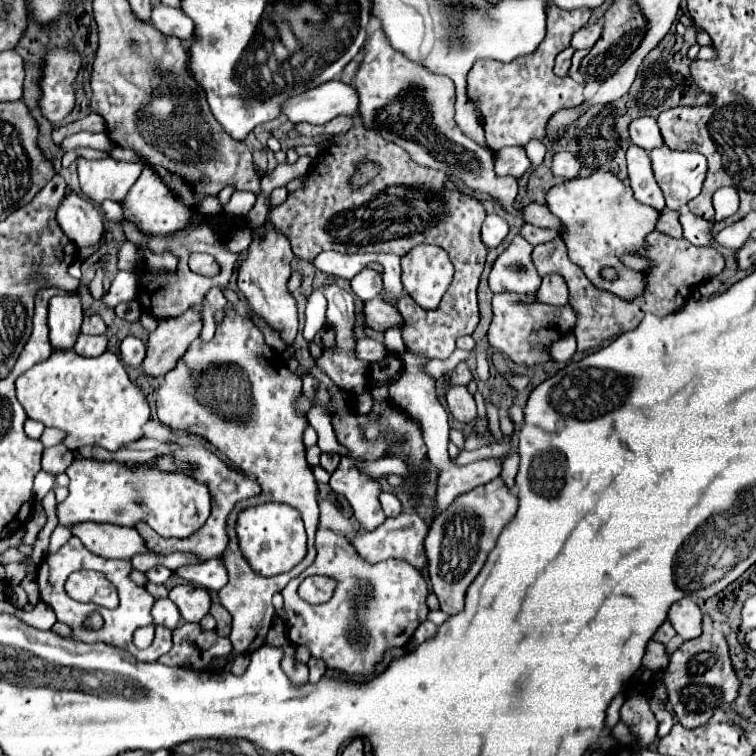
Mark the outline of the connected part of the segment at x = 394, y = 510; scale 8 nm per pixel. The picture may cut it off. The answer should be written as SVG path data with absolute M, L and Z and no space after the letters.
M381 492L381 506L383 506L383 510L385 510L385 516L399 516L401 514L401 502L399 502L399 498L395 496L395 494L391 494L391 492Z

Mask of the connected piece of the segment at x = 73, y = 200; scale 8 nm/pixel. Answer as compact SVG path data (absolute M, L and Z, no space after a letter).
M75 192L63 198L57 220L63 232L79 248L97 248L103 242L103 214L89 200L83 200Z

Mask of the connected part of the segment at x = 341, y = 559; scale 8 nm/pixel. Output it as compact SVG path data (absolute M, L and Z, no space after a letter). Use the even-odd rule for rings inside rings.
M317 530L315 562L285 586L283 598L289 640L297 646L307 646L311 656L327 662L327 668L343 672L353 680L371 676L387 648L409 644L413 632L427 620L429 612L425 604L427 586L421 570L395 558L367 564L359 560L351 542L333 530ZM313 574L337 580L337 590L325 604L307 604L297 596L301 580Z

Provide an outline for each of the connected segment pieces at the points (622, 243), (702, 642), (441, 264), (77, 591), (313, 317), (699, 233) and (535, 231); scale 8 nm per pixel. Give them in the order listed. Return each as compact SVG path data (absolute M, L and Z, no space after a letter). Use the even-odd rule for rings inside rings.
M595 172L587 178L565 180L547 192L549 210L563 222L563 238L569 248L569 258L583 268L585 276L603 290L609 290L621 298L635 298L643 292L645 280L641 272L635 272L619 262L621 254L635 254L645 246L645 236L655 230L659 212L639 204L631 196L627 182L619 180L611 172ZM611 266L617 270L615 280L601 278L601 270Z
M709 616L703 618L703 634L695 640L683 642L671 654L671 664L663 674L663 682L667 684L675 716L685 728L699 728L707 724L715 710L731 704L739 696L739 678L729 656L727 640L721 630L713 628Z
M419 244L403 256L405 290L421 308L439 306L441 296L449 287L453 274L454 267L447 252L438 246ZM437 272L439 272L439 280L437 280Z
M73 572L67 578L65 592L77 602L93 602L107 608L115 608L119 602L119 600L105 598L105 582L77 582L77 572Z
M319 288L311 294L311 298L307 302L307 310L305 310L307 322L305 322L305 328L303 328L303 338L305 338L307 344L315 336L315 330L325 324L325 306L327 306L327 302L325 302L325 296L323 296L323 288Z
M683 208L679 212L679 222L683 226L683 236L697 244L697 246L703 246L703 244L711 244L713 242L713 234L711 234L711 222L709 220L703 220L695 214L691 214L687 208Z
M525 224L525 226L521 228L521 236L523 236L525 240L529 240L533 246L537 246L537 244L545 244L545 242L549 242L551 238L555 238L557 234L559 234L557 230L537 228L537 226L531 226L531 224Z

